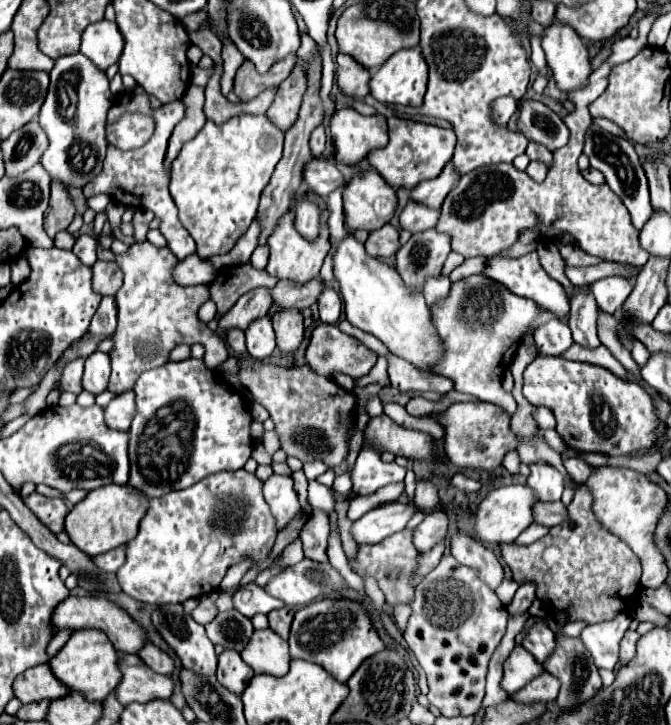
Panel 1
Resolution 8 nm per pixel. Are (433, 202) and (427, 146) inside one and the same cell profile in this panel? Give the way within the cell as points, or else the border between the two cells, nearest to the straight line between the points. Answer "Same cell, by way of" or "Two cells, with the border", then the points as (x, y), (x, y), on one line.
Two cells, with the border (412, 191), (420, 182), (437, 178), (444, 169), (444, 166), (451, 161)

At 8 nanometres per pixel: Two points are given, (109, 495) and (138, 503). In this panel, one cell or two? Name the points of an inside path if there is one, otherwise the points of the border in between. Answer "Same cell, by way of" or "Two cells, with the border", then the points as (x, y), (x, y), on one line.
Same cell, by way of (124, 495)

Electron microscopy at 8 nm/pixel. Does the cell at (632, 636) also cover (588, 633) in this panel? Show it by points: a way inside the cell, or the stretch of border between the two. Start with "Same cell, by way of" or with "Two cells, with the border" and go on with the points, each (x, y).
Two cells, with the border (618, 666), (619, 645), (622, 641), (622, 638), (625, 636), (625, 633), (629, 629)

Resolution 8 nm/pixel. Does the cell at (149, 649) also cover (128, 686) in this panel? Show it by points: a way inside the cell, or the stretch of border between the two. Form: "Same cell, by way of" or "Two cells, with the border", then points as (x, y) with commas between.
Two cells, with the border (137, 654), (137, 657), (140, 657), (141, 661), (144, 661), (145, 665), (149, 666), (149, 669), (154, 670), (158, 674), (171, 675)

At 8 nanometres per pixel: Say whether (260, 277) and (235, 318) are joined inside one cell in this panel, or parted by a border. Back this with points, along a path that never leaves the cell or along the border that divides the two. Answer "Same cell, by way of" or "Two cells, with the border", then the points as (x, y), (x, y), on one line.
Two cells, with the border (223, 315), (227, 314), (228, 310), (231, 310), (232, 306), (235, 306), (236, 302), (244, 294), (261, 287), (266, 287), (270, 290)

